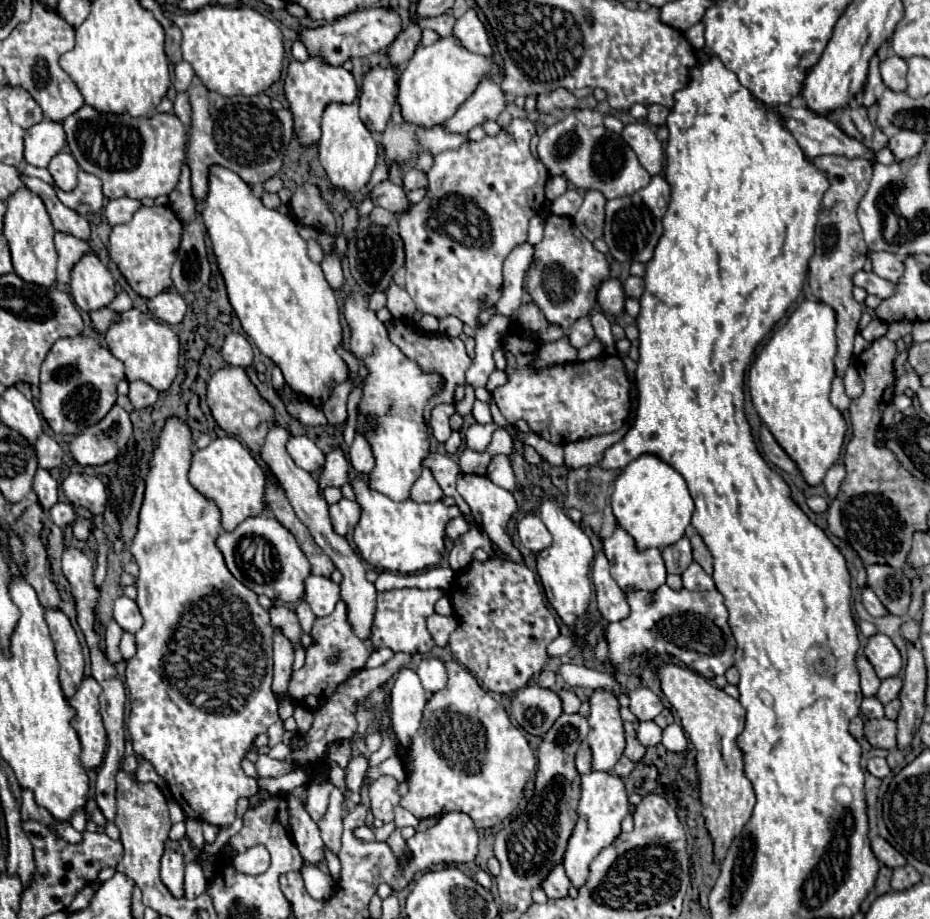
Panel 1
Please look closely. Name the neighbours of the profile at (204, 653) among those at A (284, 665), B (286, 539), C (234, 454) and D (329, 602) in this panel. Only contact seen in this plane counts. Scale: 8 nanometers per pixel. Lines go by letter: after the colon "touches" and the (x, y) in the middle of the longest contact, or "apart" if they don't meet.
A: touches (272, 670)
B: touches (229, 569)
C: touches (202, 492)
D: apart

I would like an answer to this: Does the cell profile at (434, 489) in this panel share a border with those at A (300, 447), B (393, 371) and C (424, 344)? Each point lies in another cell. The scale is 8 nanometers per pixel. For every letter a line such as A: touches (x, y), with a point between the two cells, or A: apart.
A: apart
B: touches (414, 482)
C: apart

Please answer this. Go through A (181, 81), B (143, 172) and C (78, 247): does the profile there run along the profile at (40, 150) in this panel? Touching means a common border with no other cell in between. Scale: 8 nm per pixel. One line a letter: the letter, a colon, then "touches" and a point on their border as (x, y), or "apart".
A: apart
B: touches (65, 135)
C: apart

